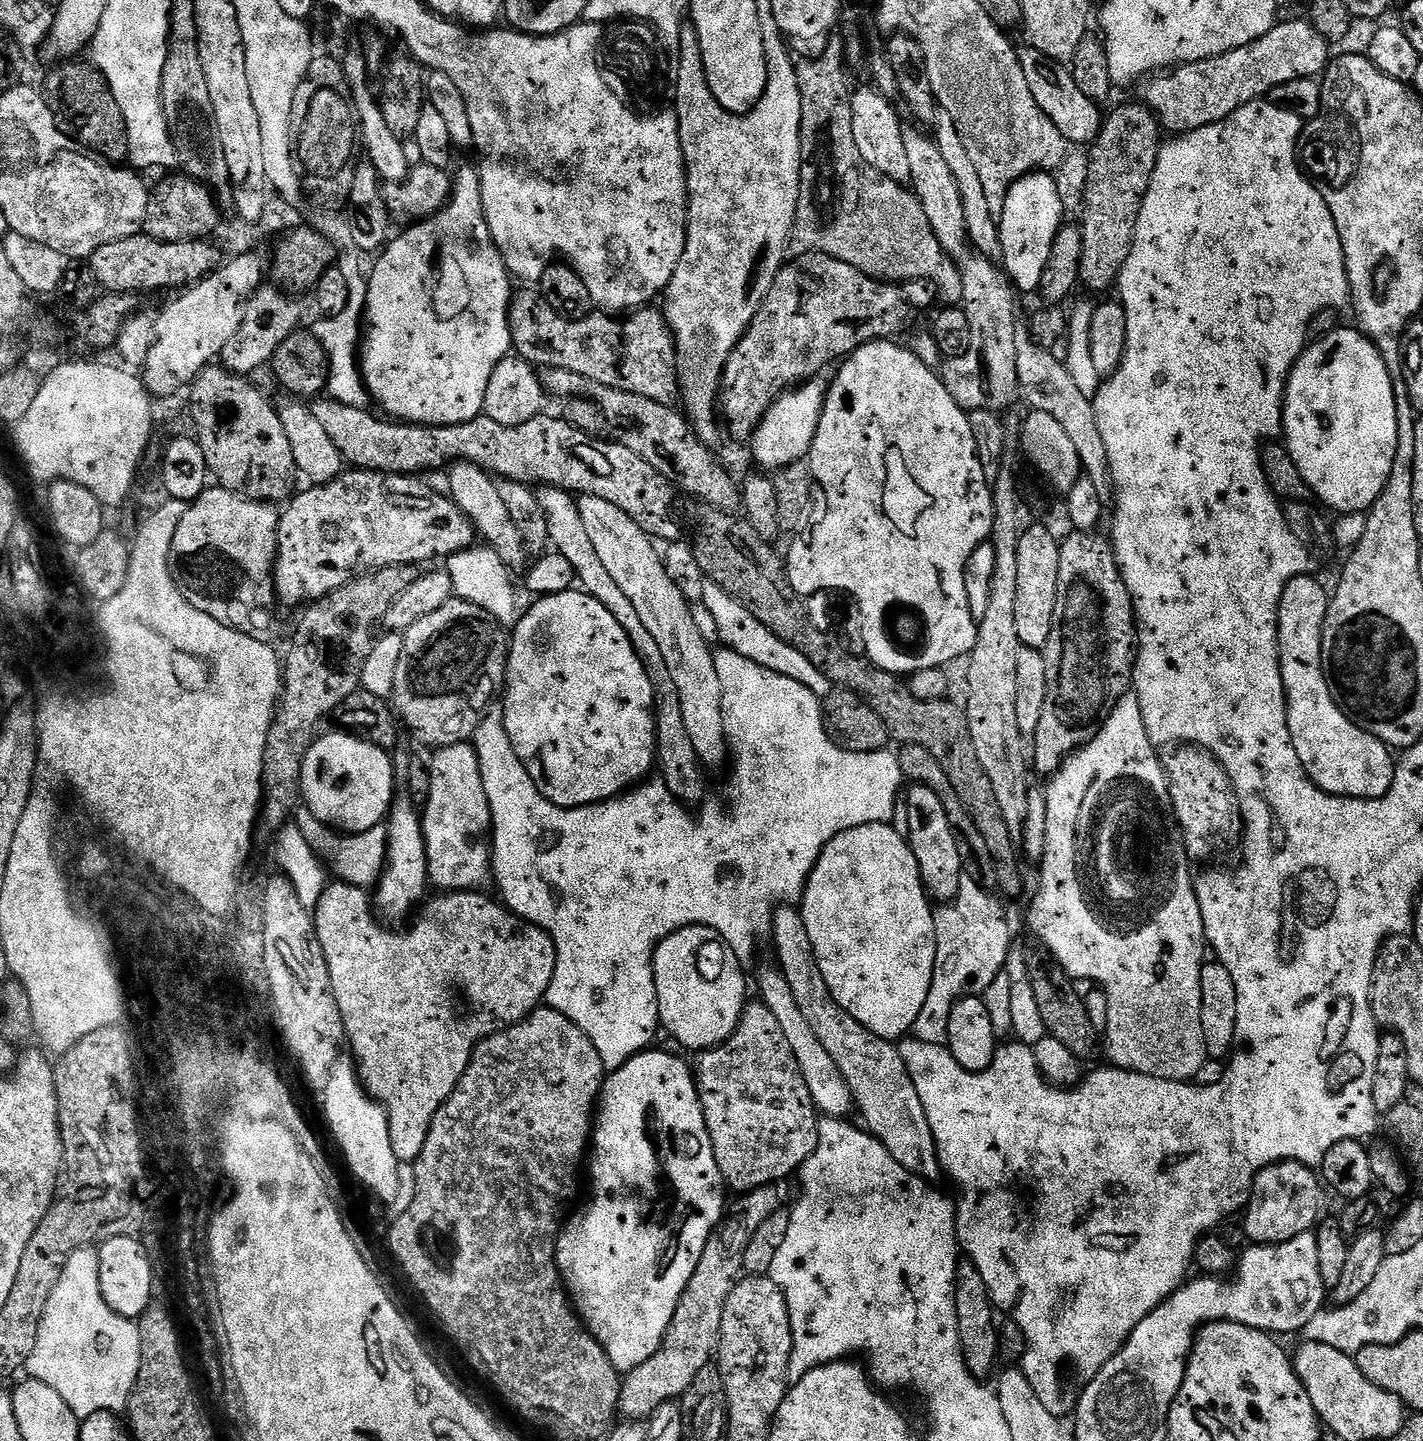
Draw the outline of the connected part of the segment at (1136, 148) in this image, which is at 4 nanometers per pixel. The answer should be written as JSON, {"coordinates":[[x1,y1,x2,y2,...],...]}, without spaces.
{"coordinates":[[1142,102,1124,104,1110,116,1103,117,1100,132,1092,141,1088,152,1088,177,1084,180,1084,220,1079,221,1082,230,1082,262,1080,284,1092,292,1104,292,1120,279,1122,266,1130,258,1134,246,1134,230,1138,226,1138,214,1150,186,1150,178,1156,169,1158,154,1162,147,1162,129,1159,120]]}

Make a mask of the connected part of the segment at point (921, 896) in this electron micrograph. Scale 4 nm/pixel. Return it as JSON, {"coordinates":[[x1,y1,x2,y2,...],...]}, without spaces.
{"coordinates":[[891,823,863,824,857,828,838,834,824,847,814,870,810,874,808,884,804,887,804,899,799,905,802,918,806,922,806,930,810,933,810,942,814,946,814,954,818,962,818,970,822,970,822,978,826,978,826,986,830,986,830,994,862,1026,880,1037,881,1040,899,1041,912,1031,914,1022,918,1022,918,1014,922,1014,922,1006,926,1002,926,994,930,994,930,986,934,978,934,962,936,961,936,914,933,901,924,888,924,879,920,876,920,867,912,853,905,833,892,828]]}

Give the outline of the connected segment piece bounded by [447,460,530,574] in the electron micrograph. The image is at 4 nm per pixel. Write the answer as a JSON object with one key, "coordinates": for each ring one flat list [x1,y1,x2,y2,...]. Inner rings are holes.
{"coordinates":[[461,460,451,465,447,469,447,474,450,478,452,501,463,510,464,515,475,525,477,533,483,539,485,536,487,545,496,551,498,558,502,558,506,567,513,573,519,574,520,571,523,573,529,563,530,553,524,547,524,539,518,526,514,526,514,518,510,518,510,510,506,510,506,505,502,503,496,480,484,469,470,463,469,460]]}

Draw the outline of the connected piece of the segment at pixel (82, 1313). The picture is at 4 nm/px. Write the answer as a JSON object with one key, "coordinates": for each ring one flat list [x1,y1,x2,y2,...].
{"coordinates":[[92,1246,79,1248,78,1250,74,1250,74,1254,70,1254,70,1258,62,1270,62,1278,58,1278,58,1286,54,1286,54,1294,50,1294,50,1302,46,1302,46,1314,42,1314,42,1326,38,1330,38,1343,34,1345,34,1354,30,1354,26,1365,27,1375,31,1379,46,1382,51,1388,58,1390,58,1394,64,1399,66,1406,70,1406,70,1410,74,1410,74,1414,81,1418,99,1411,123,1413,127,1409,132,1391,136,1389,136,1380,140,1377,140,1363,142,1362,142,1342,140,1341,139,1327,133,1321,127,1320,125,1316,114,1314,114,1310,110,1310,110,1306,106,1306,106,1302,102,1298,102,1286,98,1282,99,1261,99,1251]]}

